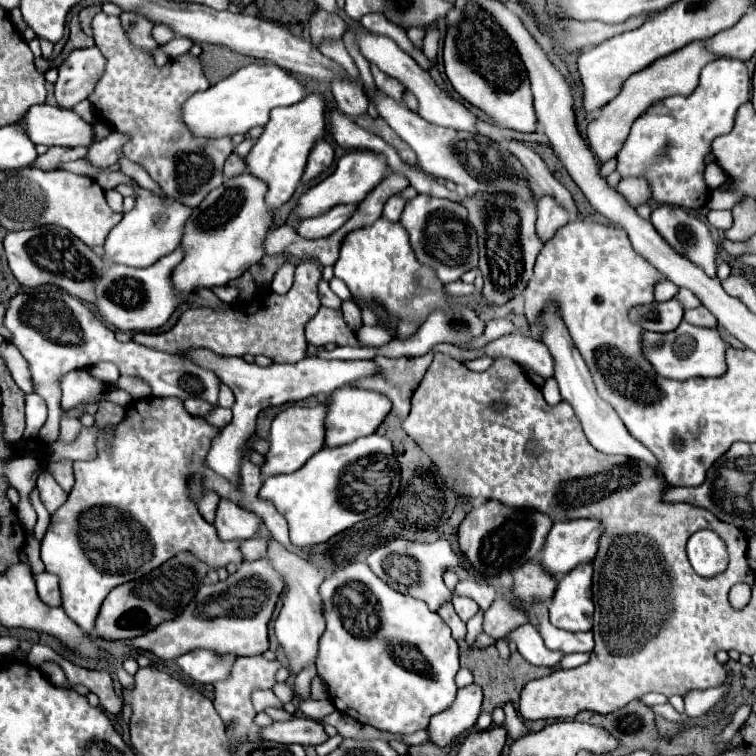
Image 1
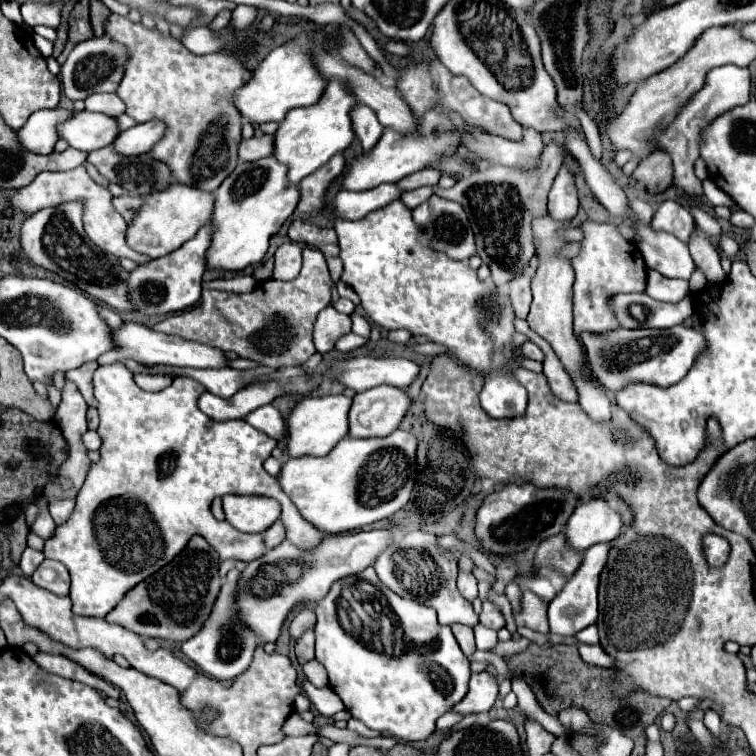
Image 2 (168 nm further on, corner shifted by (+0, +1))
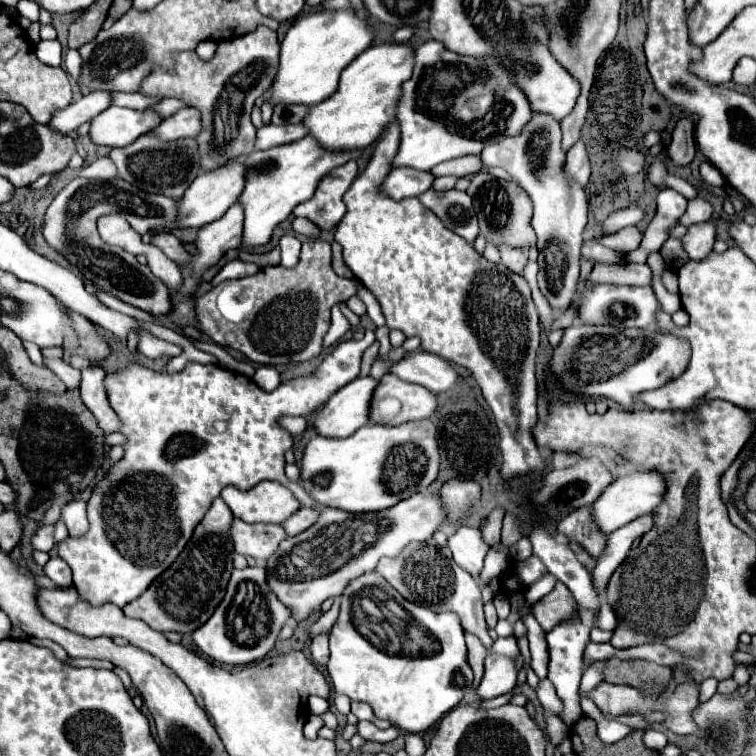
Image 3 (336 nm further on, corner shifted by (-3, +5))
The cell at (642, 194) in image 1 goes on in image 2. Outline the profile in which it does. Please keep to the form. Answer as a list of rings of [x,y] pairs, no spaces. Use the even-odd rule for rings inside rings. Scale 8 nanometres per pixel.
[[[654,151],[650,157],[642,159],[634,169],[632,177],[644,185],[648,193],[662,193],[672,181],[672,163],[664,151]]]

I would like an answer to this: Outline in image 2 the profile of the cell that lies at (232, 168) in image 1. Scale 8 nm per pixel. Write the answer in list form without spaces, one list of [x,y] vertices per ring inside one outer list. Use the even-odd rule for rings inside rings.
[[[262,135],[260,139],[258,137],[252,137],[252,139],[246,139],[238,145],[238,159],[240,161],[258,161],[262,157],[268,157],[270,151],[272,151],[272,135]]]

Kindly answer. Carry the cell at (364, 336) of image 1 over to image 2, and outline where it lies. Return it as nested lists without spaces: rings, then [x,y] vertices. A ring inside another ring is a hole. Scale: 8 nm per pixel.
[[[348,333],[348,335],[342,335],[342,337],[336,341],[334,349],[338,349],[338,351],[344,351],[344,353],[346,353],[346,351],[352,351],[352,349],[358,349],[358,347],[362,347],[366,341],[368,341],[368,339],[360,337],[360,335]]]

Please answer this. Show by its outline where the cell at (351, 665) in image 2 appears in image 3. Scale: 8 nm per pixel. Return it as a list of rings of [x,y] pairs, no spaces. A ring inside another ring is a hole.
[[[377,571],[357,577],[345,589],[341,613],[329,637],[331,657],[327,671],[331,685],[337,693],[347,695],[351,701],[369,703],[377,717],[391,719],[399,729],[407,733],[421,733],[435,725],[447,711],[455,709],[461,703],[465,691],[471,689],[473,671],[467,661],[461,621],[453,613],[433,613],[425,607],[417,607],[415,603],[405,601],[397,591],[389,591],[389,595],[393,595],[393,599],[397,599],[397,603],[401,603],[401,607],[405,607],[417,623],[437,635],[437,639],[441,641],[441,653],[419,659],[385,655],[383,651],[369,647],[369,643],[365,643],[365,639],[361,639],[361,635],[353,631],[353,623],[349,623],[349,599],[353,599],[353,591],[357,591],[357,587],[369,587],[369,583],[373,583],[373,587],[385,587],[385,591],[389,591],[389,583]]]

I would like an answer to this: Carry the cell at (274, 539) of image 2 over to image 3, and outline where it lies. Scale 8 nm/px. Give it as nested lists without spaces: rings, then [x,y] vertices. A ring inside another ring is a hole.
[[[319,505],[319,507],[301,507],[297,513],[293,513],[293,515],[283,523],[287,535],[297,535],[297,533],[309,529],[309,527],[319,519],[321,511],[323,511],[321,505]]]

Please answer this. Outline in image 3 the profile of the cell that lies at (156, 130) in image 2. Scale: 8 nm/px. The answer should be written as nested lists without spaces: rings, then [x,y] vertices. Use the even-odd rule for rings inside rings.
[[[195,107],[181,109],[175,115],[163,119],[163,123],[157,129],[153,129],[153,133],[165,141],[197,137],[201,133],[201,113]]]

